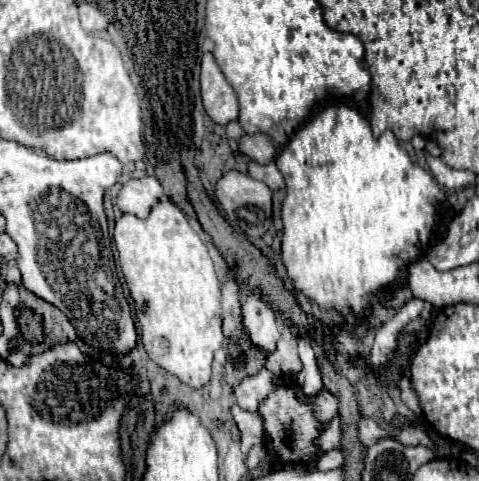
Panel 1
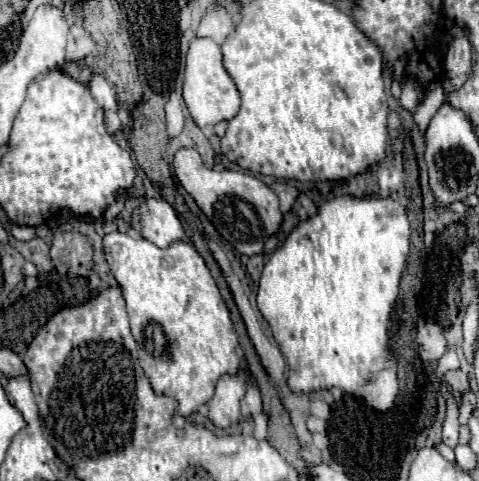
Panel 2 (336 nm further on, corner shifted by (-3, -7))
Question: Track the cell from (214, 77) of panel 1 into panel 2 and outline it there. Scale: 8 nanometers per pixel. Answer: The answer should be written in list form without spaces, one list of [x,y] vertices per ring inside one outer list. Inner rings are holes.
[[[194,39],[188,49],[186,59],[186,79],[184,79],[184,101],[198,127],[216,125],[218,121],[230,121],[240,109],[240,95],[230,75],[222,65],[220,47],[212,39]]]

